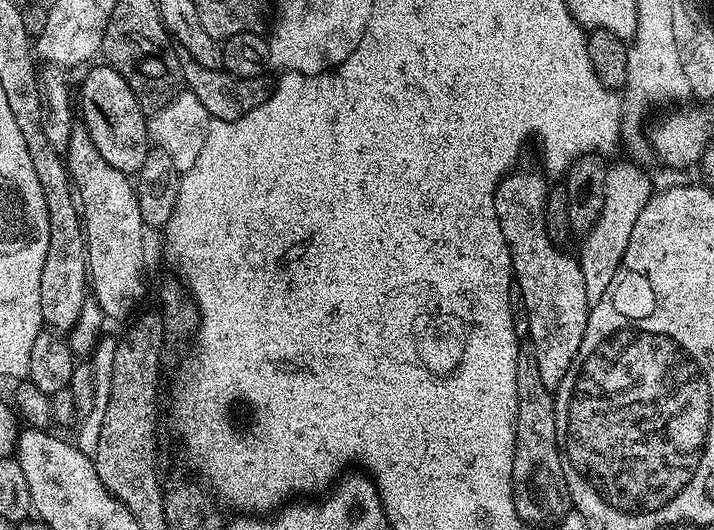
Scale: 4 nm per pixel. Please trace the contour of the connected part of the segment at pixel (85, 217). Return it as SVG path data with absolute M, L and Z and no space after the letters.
M82 124L73 125L70 142L64 149L64 157L68 175L72 179L82 209L82 227L87 242L89 283L93 299L102 308L107 319L120 320L126 317L146 294L146 229L141 220L135 185L133 181L130 182L131 177L127 173L114 170L106 162Z

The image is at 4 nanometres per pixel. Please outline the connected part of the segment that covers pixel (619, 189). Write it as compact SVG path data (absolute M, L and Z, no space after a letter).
M612 164L606 174L606 202L602 202L602 214L588 235L583 239L584 246L578 251L582 278L586 278L586 298L589 305L594 305L606 294L606 286L610 286L610 278L618 270L622 258L626 254L626 246L630 246L630 233L634 230L634 222L638 222L638 214L646 206L646 202L654 194L652 180L644 172L639 172L630 164Z

